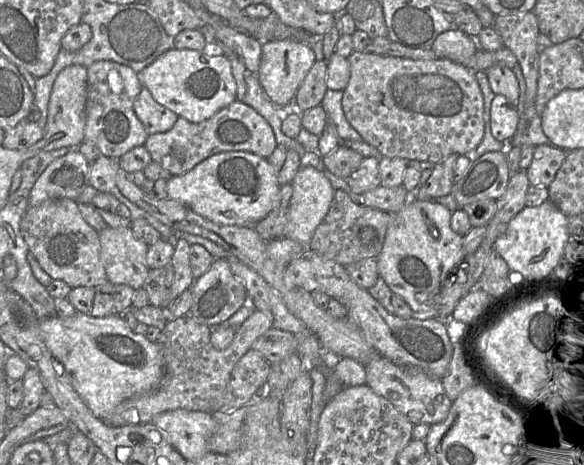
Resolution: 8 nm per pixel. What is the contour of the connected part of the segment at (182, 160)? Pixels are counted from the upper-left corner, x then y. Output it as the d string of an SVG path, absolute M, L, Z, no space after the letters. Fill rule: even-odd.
M235 100L199 123L192 123L178 116L169 131L148 135L144 146L152 161L169 171L172 176L178 176L189 172L208 157L226 151L246 151L268 159L278 143L265 118L243 101Z

